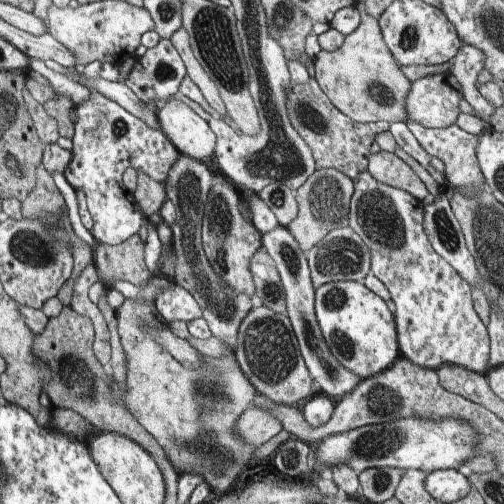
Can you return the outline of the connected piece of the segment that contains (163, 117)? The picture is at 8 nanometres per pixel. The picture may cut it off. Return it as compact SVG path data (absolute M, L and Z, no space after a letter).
M176 99L168 100L156 114L160 129L179 154L200 161L215 153L217 138L214 132L208 122L186 104Z

